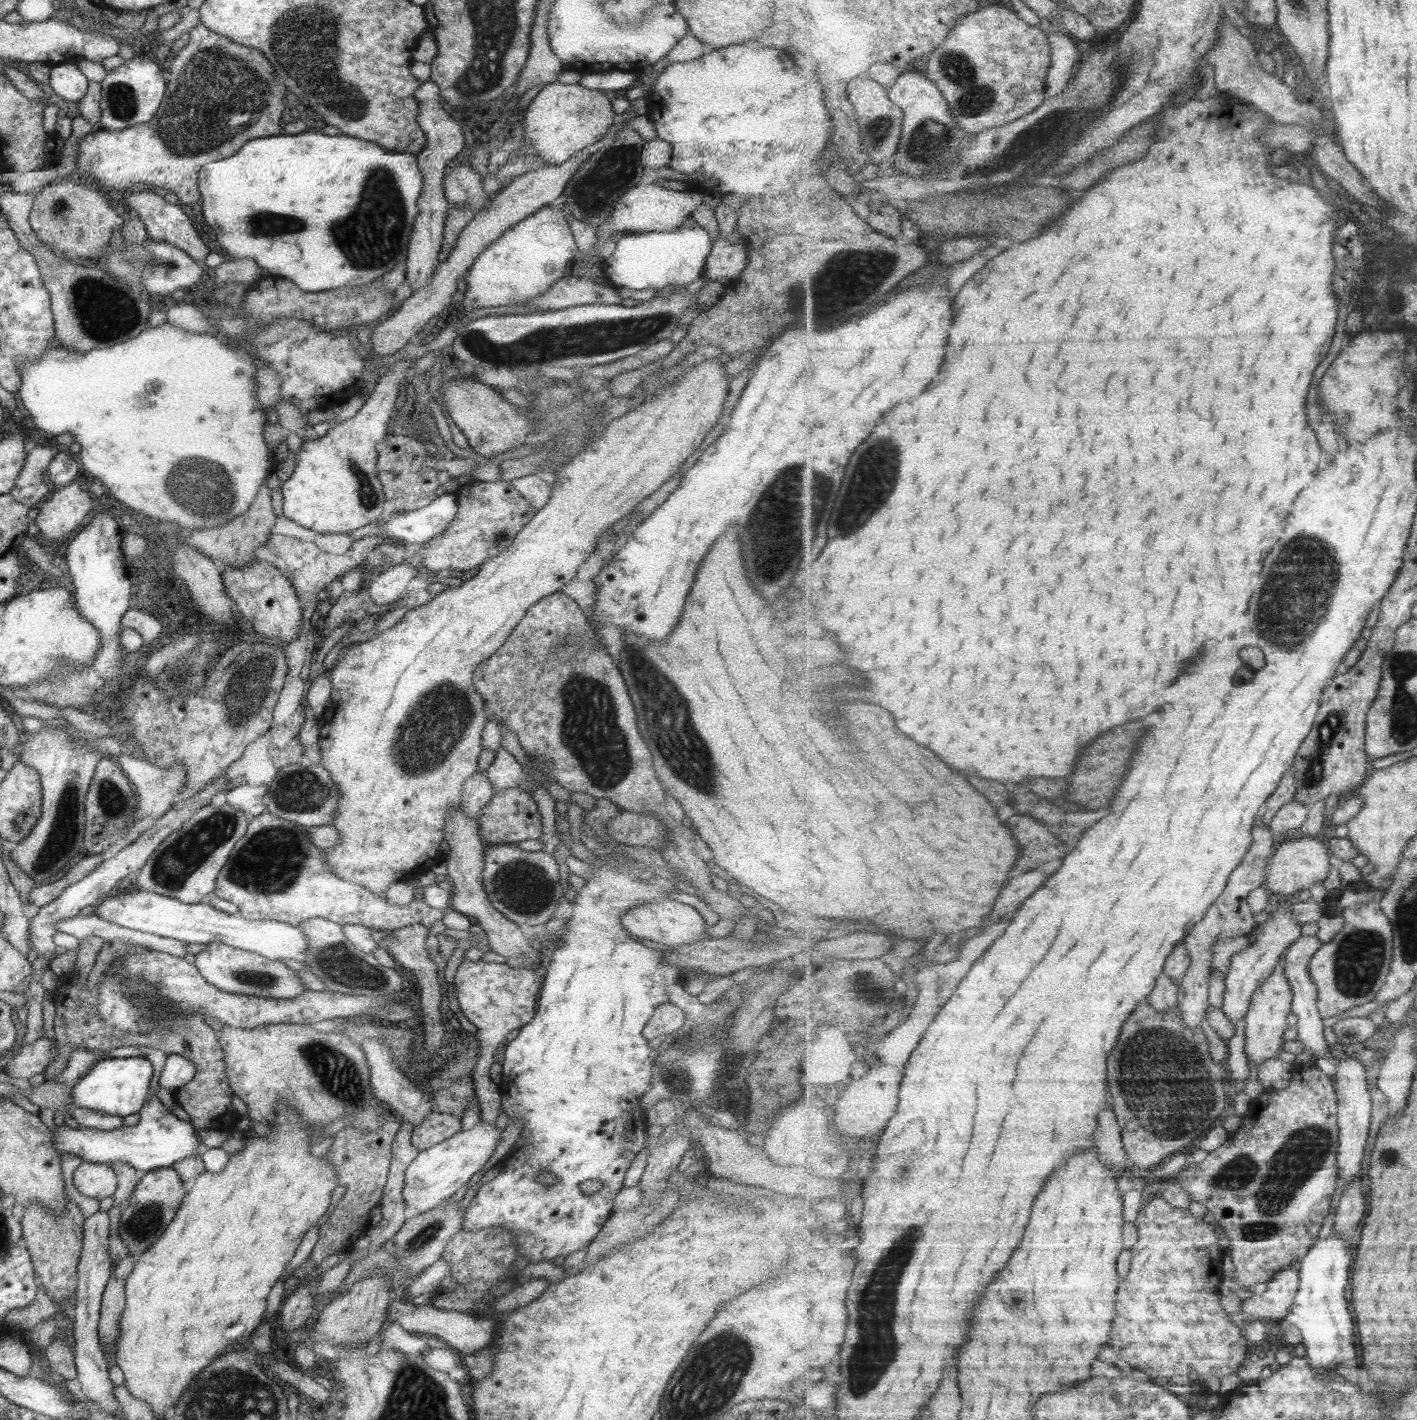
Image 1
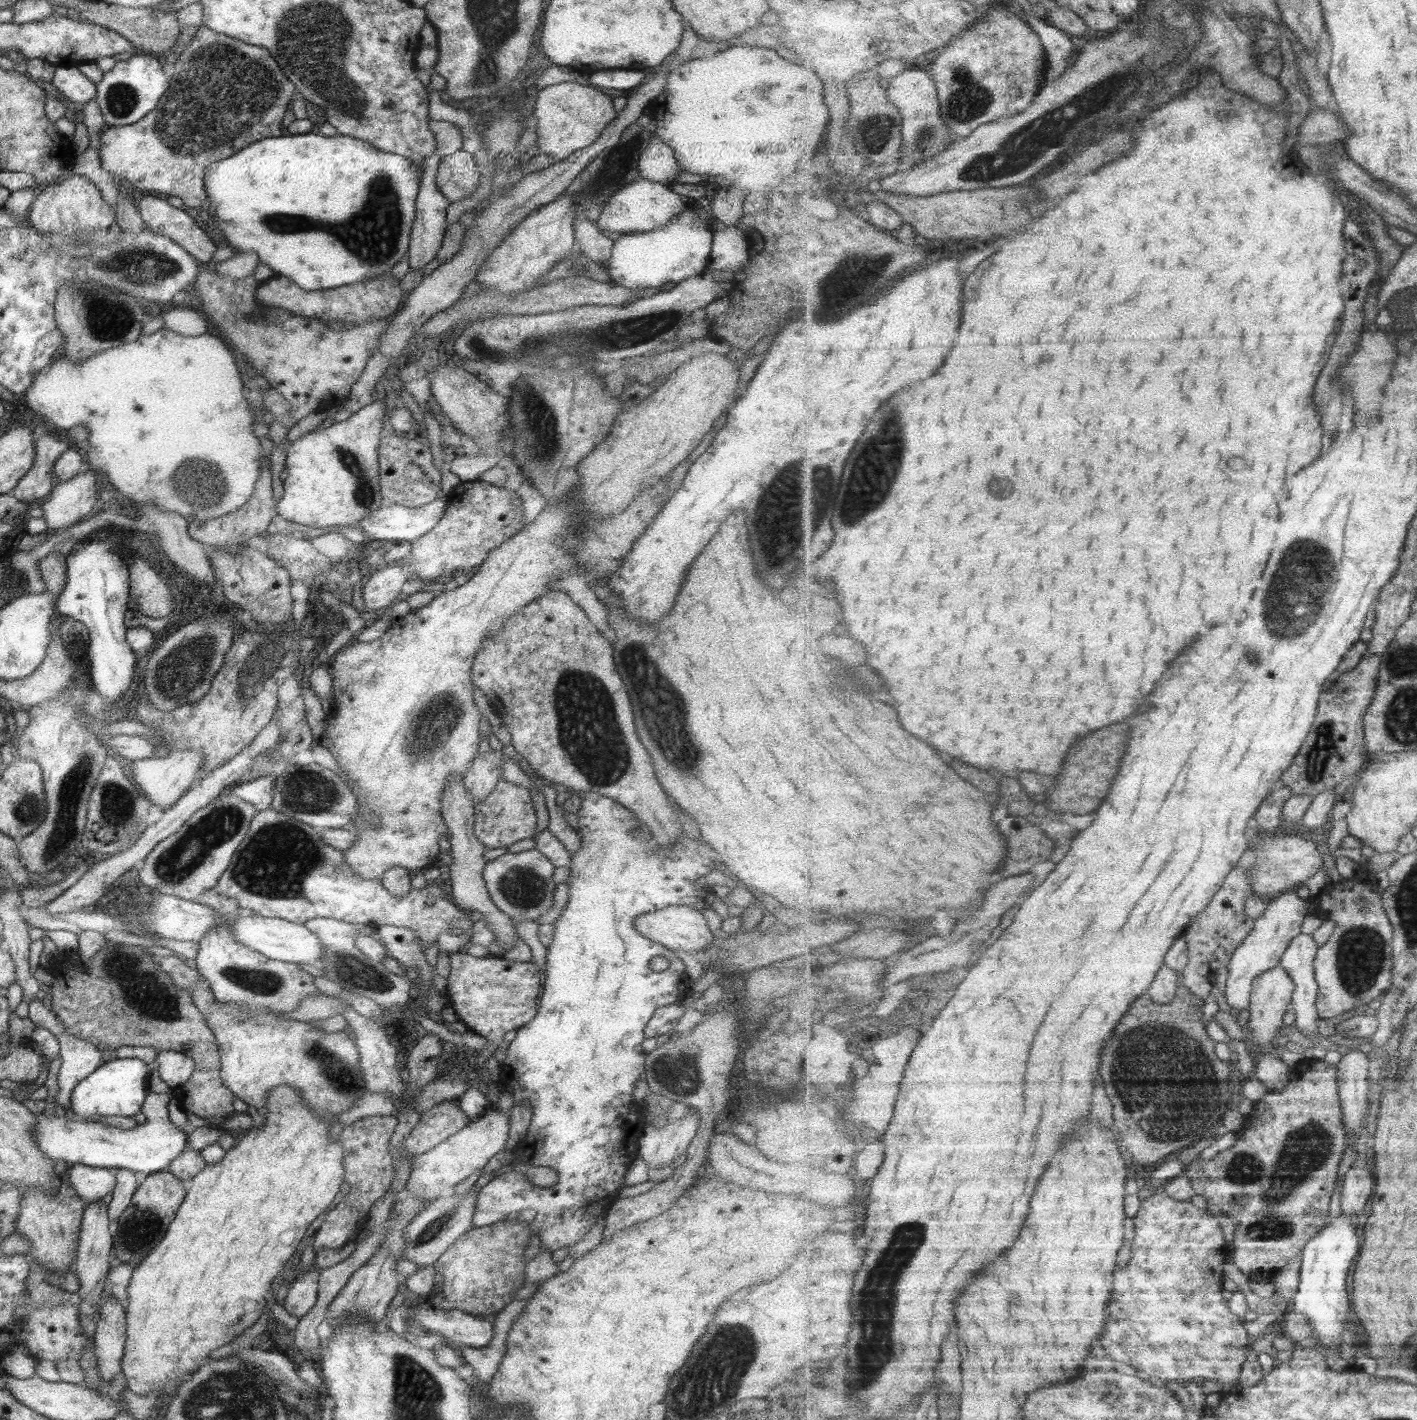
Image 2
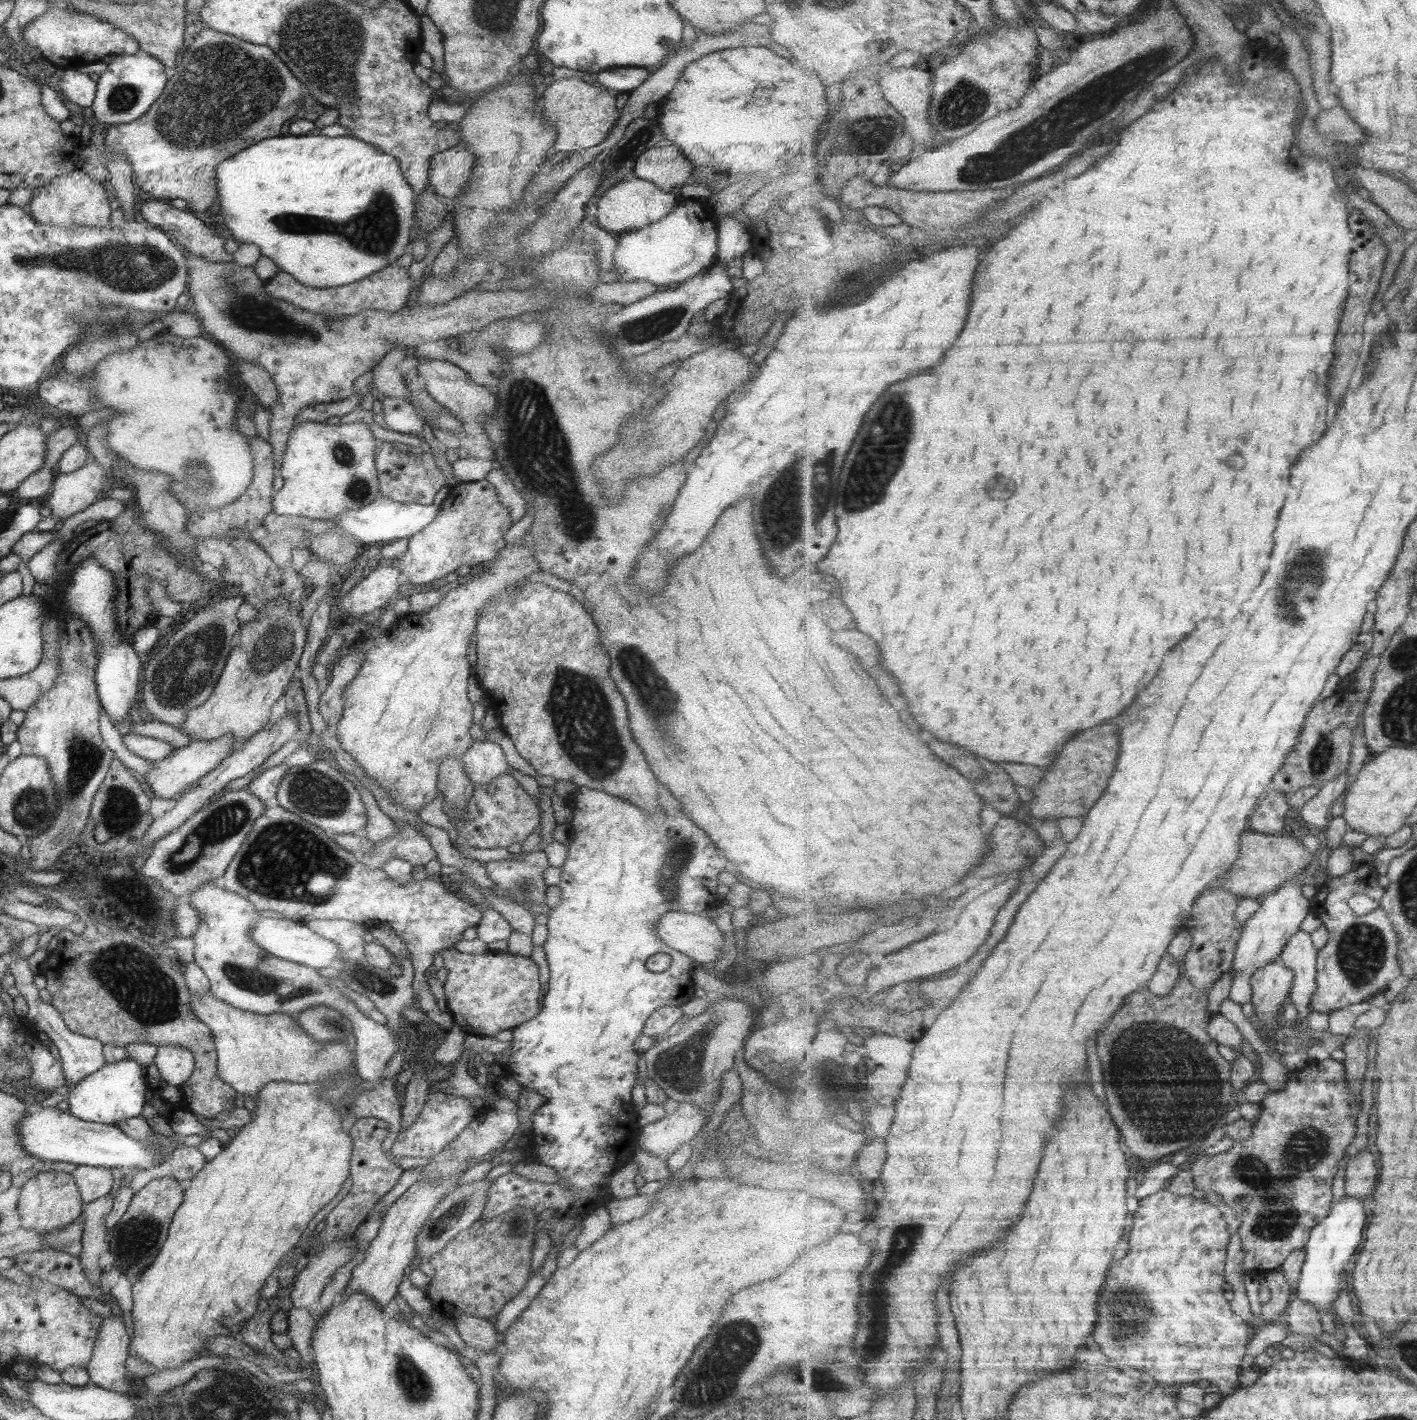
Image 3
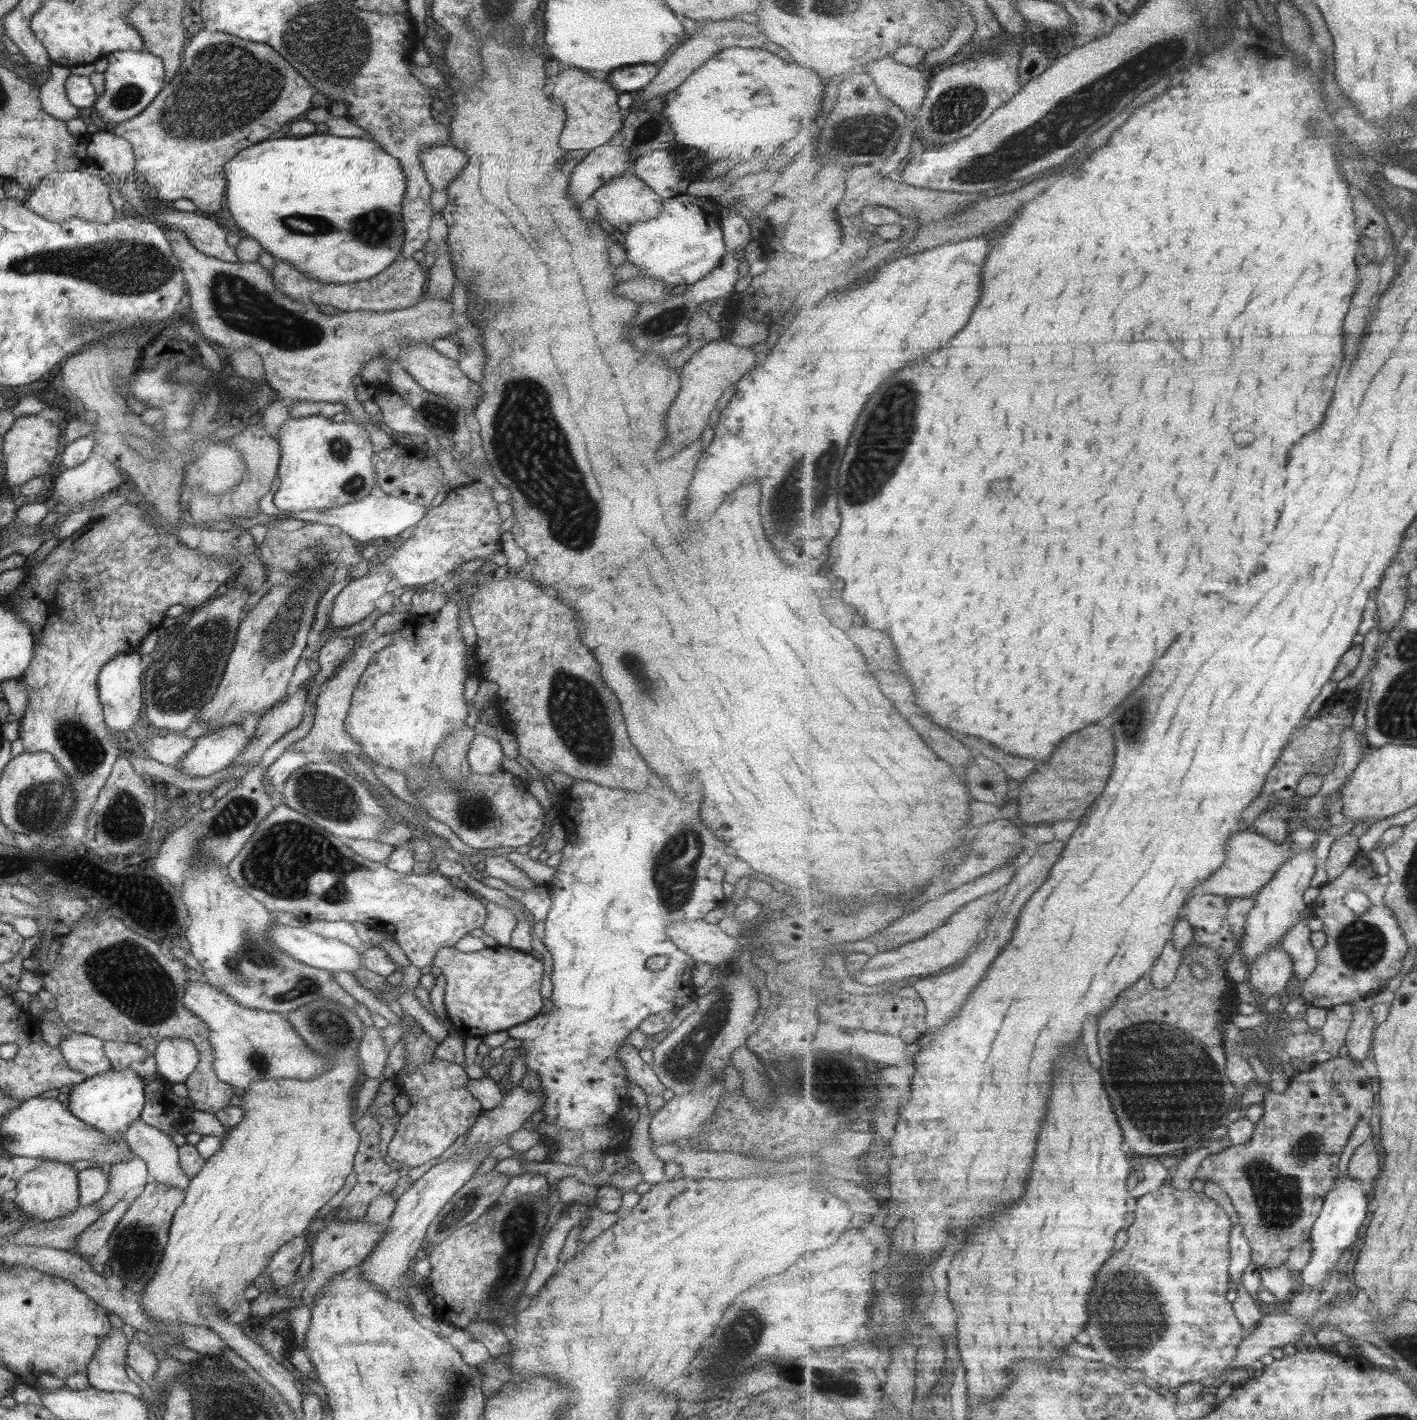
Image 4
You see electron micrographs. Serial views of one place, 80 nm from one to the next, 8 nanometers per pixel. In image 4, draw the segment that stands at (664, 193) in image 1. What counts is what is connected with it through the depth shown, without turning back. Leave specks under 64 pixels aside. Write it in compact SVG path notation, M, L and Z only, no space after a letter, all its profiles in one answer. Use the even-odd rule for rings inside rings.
M630 172L617 174L616 177L600 186L592 194L592 197L597 200L600 223L616 235L621 233L628 225L655 218L662 211L662 198Z

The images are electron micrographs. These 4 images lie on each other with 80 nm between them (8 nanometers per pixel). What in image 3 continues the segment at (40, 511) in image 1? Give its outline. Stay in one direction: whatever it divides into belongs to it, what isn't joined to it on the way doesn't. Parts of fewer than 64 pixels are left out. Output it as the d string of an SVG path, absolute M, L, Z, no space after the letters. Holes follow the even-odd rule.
M89 453L86 463L69 474L56 473L52 492L45 497L44 505L51 511L58 525L70 516L85 510L97 500L99 490L111 486L103 475L103 466Z

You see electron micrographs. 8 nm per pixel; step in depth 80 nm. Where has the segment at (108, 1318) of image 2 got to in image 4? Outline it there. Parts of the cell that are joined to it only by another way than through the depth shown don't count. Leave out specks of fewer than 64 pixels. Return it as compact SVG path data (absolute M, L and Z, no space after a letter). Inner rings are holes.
M112 1328L93 1351L87 1363L89 1387L105 1392L122 1392L141 1398L141 1389L125 1375L127 1340L120 1329Z

